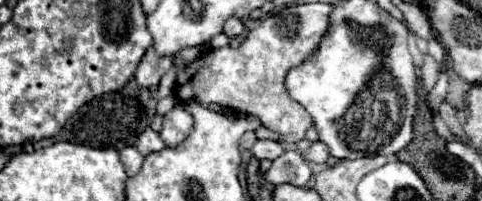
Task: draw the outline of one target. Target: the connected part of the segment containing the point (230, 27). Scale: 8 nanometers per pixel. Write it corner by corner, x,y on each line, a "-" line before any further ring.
231,17
231,19
227,19
227,21
225,21
223,33
225,33
227,37
237,37
237,35
241,35
241,33
243,33
243,29
245,29
245,27
243,27
243,23
241,23
239,19
233,19
233,17

